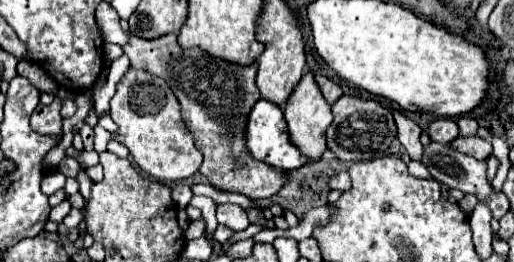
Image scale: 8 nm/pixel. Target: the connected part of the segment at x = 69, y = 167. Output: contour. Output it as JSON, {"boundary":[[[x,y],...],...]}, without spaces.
{"boundary":[[[70,156],[64,158],[64,160],[60,162],[60,166],[58,166],[58,172],[62,172],[64,176],[72,176],[72,178],[76,176],[78,170],[80,170],[80,164],[78,164],[74,158],[70,158]]]}

